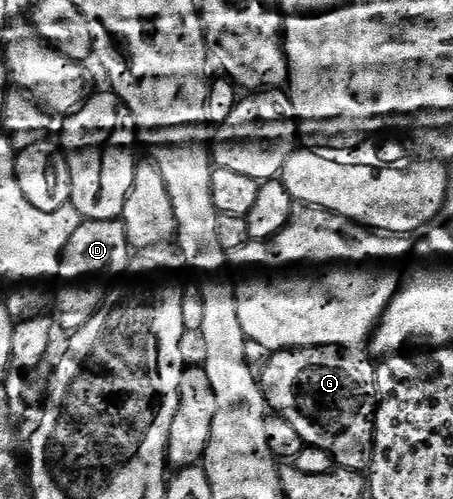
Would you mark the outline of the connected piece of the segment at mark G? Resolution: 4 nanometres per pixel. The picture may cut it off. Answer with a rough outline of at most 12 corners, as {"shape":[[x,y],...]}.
{"shape":[[324,344],[260,368],[267,405],[343,468],[374,452],[378,369]]}

